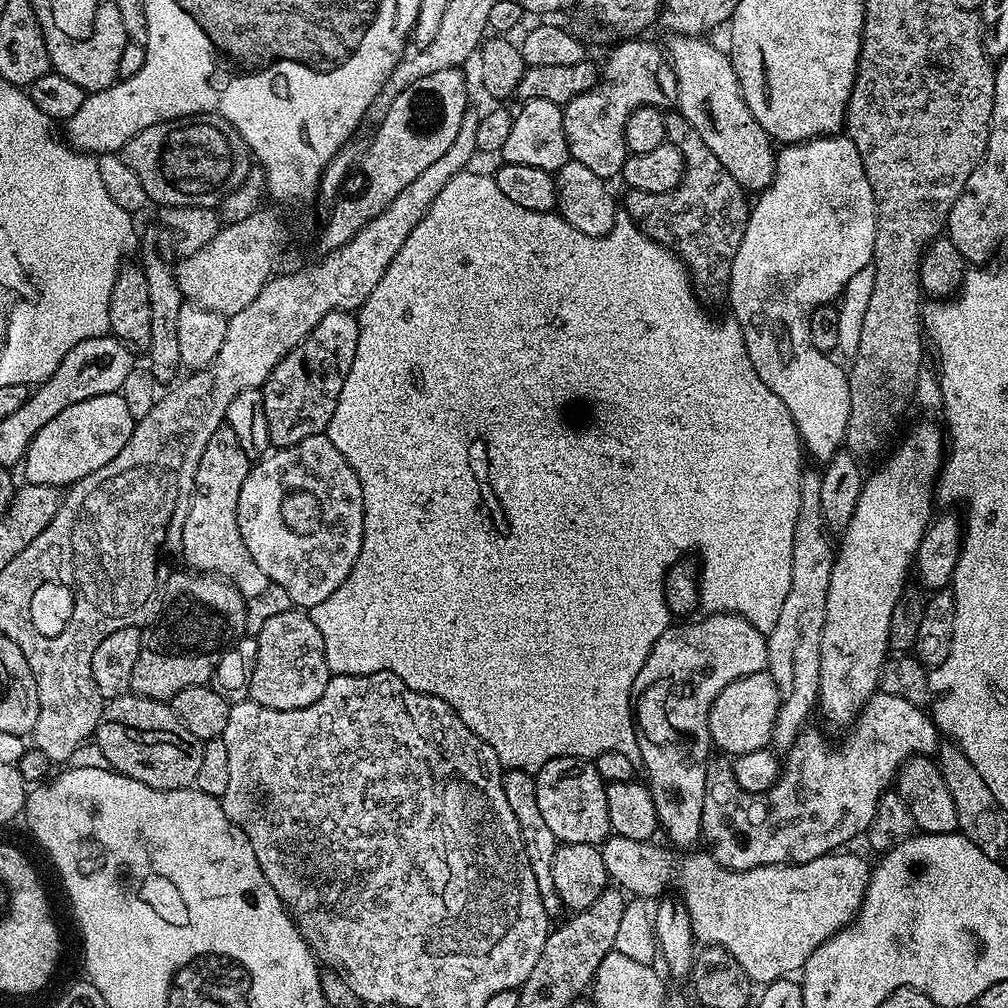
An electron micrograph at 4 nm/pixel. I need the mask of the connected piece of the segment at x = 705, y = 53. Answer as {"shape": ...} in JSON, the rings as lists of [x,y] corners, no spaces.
{"shape":[[[672,36],[666,44],[666,55],[672,61],[672,69],[678,82],[678,98],[675,107],[698,130],[698,135],[710,146],[710,150],[730,174],[744,188],[745,193],[759,194],[770,186],[770,182],[776,173],[776,152],[771,136],[758,126],[754,114],[750,114],[750,106],[746,106],[746,98],[742,98],[742,90],[738,82],[738,74],[734,74],[732,57],[727,51],[715,48],[708,38],[698,36]]]}

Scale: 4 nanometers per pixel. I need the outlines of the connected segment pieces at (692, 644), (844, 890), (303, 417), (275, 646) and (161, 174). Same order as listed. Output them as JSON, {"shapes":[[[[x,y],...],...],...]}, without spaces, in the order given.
{"shapes":[[[[714,612],[705,615],[703,618],[705,620],[693,619],[691,622],[673,623],[662,634],[662,638],[658,638],[658,642],[654,642],[654,646],[642,666],[642,670],[638,670],[638,678],[634,678],[632,702],[630,705],[630,716],[636,725],[636,741],[638,742],[638,750],[640,751],[640,764],[642,765],[643,775],[644,772],[648,775],[648,777],[646,777],[646,783],[650,794],[654,798],[654,810],[658,810],[660,828],[663,829],[663,831],[668,831],[669,841],[667,840],[667,843],[680,850],[691,849],[693,845],[695,845],[692,843],[694,843],[696,839],[699,841],[702,836],[701,828],[703,826],[703,800],[706,798],[707,766],[714,752],[712,735],[708,729],[708,715],[710,714],[710,710],[714,706],[718,694],[722,694],[722,690],[726,690],[726,686],[730,686],[730,682],[734,682],[740,676],[749,676],[755,672],[765,671],[768,666],[767,635],[763,632],[759,632],[754,626],[750,626],[748,619],[742,618],[736,612]]],[[[609,835],[599,845],[602,866],[606,866],[609,881],[625,893],[633,892],[636,896],[656,896],[655,898],[663,897],[667,888],[677,888],[680,891],[677,892],[679,899],[683,900],[690,914],[695,943],[725,948],[730,955],[738,958],[738,966],[746,970],[756,986],[767,986],[799,973],[806,958],[810,958],[810,954],[814,954],[814,950],[822,946],[822,942],[826,942],[835,932],[847,928],[855,920],[868,889],[870,864],[862,857],[848,852],[852,850],[827,852],[822,858],[814,858],[801,864],[767,864],[739,872],[733,868],[723,868],[707,851],[688,850],[681,854],[663,843],[656,843],[652,840]]],[[[353,313],[326,314],[326,318],[270,370],[270,378],[266,378],[262,391],[268,442],[273,449],[289,448],[306,438],[327,433],[330,418],[334,418],[334,406],[338,406],[338,394],[342,394],[350,366],[354,366],[359,333],[360,321]]],[[[289,610],[266,618],[254,636],[256,661],[248,691],[252,701],[279,712],[302,710],[318,702],[330,679],[326,650],[322,646],[323,633],[304,610]]],[[[212,112],[146,126],[146,130],[134,134],[124,144],[122,155],[126,166],[138,174],[149,201],[165,208],[216,208],[230,190],[247,178],[248,169],[254,164],[254,157],[238,130],[226,118]]]]}

